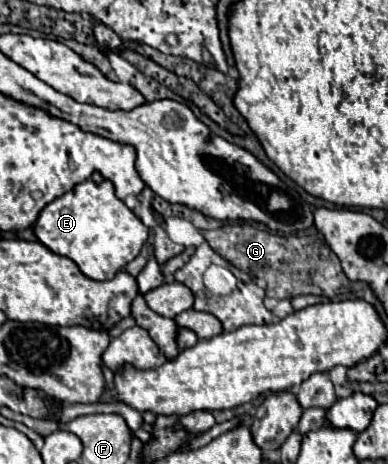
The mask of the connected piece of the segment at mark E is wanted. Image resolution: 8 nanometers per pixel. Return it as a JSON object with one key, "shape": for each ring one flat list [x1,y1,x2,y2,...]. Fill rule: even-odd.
{"shape":[[107,179,101,183,83,181,69,193,51,201,39,213,33,231,45,247,73,259,87,277,97,281,111,279,117,271,121,271,141,253,141,247,149,239,149,229,115,195,113,183]]}

